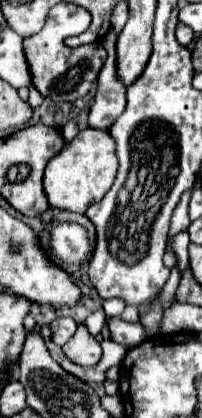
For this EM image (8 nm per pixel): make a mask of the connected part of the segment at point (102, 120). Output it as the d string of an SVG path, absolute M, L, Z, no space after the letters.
M108 32L102 46L106 48L108 58L98 76L98 90L88 112L88 126L108 130L126 108L126 86L116 72L116 34Z

